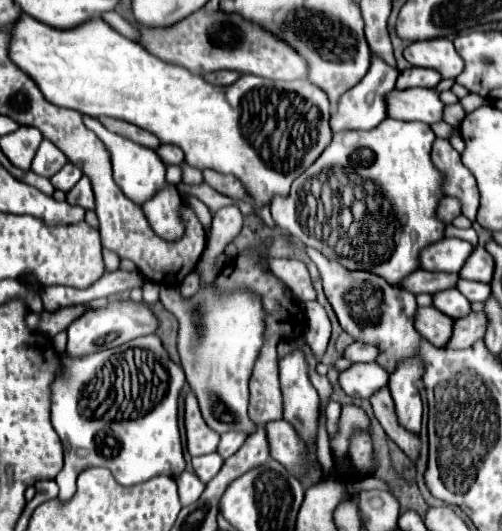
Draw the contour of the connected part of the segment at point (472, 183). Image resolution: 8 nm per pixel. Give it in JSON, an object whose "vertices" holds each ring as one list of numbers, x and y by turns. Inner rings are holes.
{"vertices":[[436,139,432,145,432,163,444,175,444,181,442,181,444,196,458,198,462,205,462,215,466,215,470,221,474,221,476,211,478,211,476,179,462,165,460,153,446,139]]}

